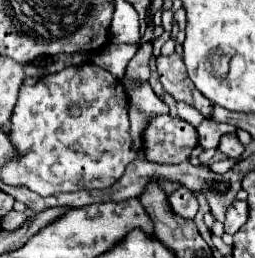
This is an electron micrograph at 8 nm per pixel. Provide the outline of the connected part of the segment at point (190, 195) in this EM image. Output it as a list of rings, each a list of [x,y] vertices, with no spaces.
[[[180,187],[176,189],[172,195],[170,195],[170,205],[174,209],[174,213],[182,215],[184,219],[194,219],[196,211],[198,211],[198,199],[196,199],[196,193],[186,189],[186,187]]]

